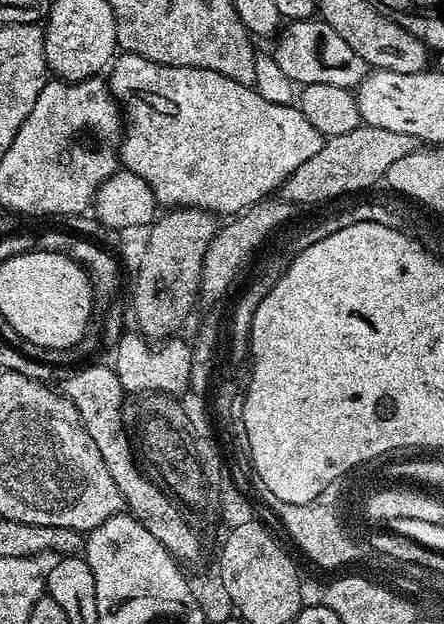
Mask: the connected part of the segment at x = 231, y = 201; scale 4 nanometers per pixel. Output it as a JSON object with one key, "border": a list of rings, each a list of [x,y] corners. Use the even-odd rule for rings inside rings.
{"border":[[[124,52],[111,63],[106,74],[106,81],[108,89],[112,91],[112,96],[116,99],[127,122],[120,143],[119,161],[123,169],[129,170],[131,174],[142,176],[142,180],[150,184],[157,203],[164,208],[196,206],[200,210],[207,210],[217,216],[223,216],[223,214],[235,216],[255,206],[257,202],[263,202],[269,196],[275,195],[290,176],[290,172],[294,172],[294,168],[299,168],[306,160],[310,160],[310,156],[314,156],[314,152],[318,152],[318,148],[322,148],[324,143],[324,135],[318,132],[318,128],[314,128],[314,124],[310,124],[310,120],[306,120],[306,116],[302,116],[302,112],[295,105],[272,103],[264,99],[252,86],[243,86],[218,72],[210,72],[206,68],[167,66],[161,62],[146,60],[146,56]]]}

